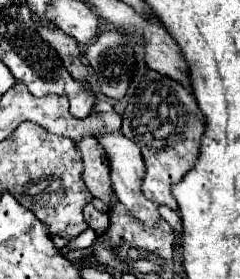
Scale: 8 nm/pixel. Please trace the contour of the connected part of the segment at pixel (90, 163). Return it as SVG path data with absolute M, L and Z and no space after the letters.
M85 137L81 143L77 143L77 149L81 151L85 165L83 181L93 197L99 197L101 201L107 203L107 213L109 213L113 209L113 205L109 203L113 189L109 179L111 169L107 169L107 153L103 153L103 147L93 137Z

